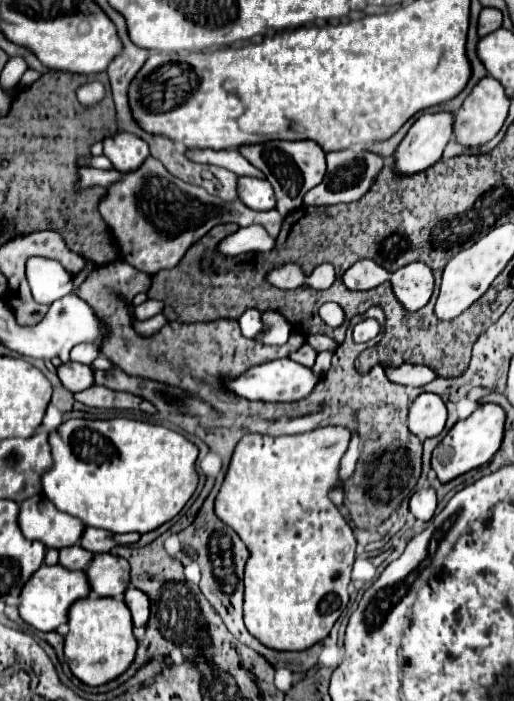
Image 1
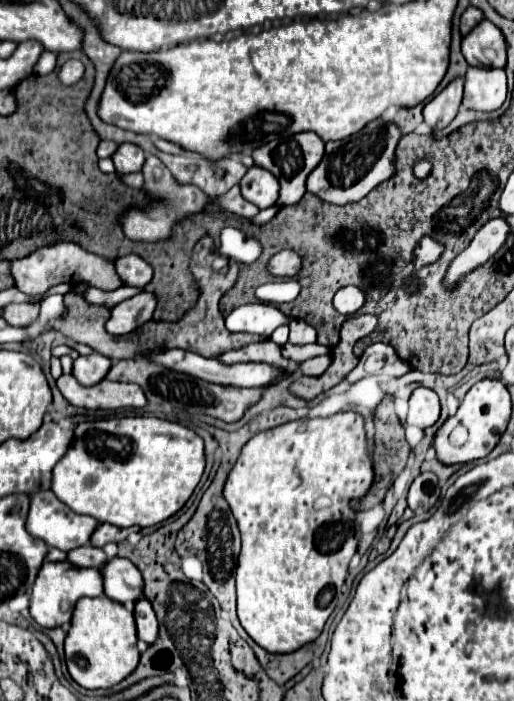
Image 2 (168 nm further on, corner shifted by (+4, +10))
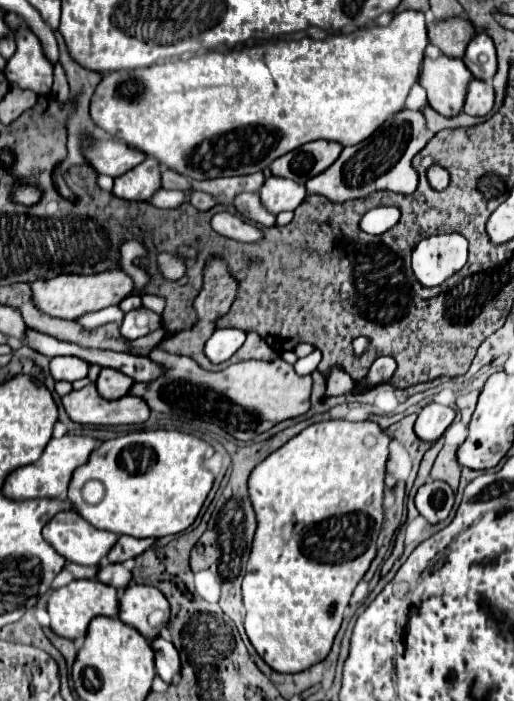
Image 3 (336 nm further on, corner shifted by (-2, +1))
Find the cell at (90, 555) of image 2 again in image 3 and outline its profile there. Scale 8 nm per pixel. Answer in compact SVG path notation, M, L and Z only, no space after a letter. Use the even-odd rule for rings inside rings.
M102 562L98 566L98 574L96 578L102 582L102 584L108 584L108 586L114 586L118 590L126 588L128 582L130 582L130 572L122 566L122 564L110 564L110 562Z

